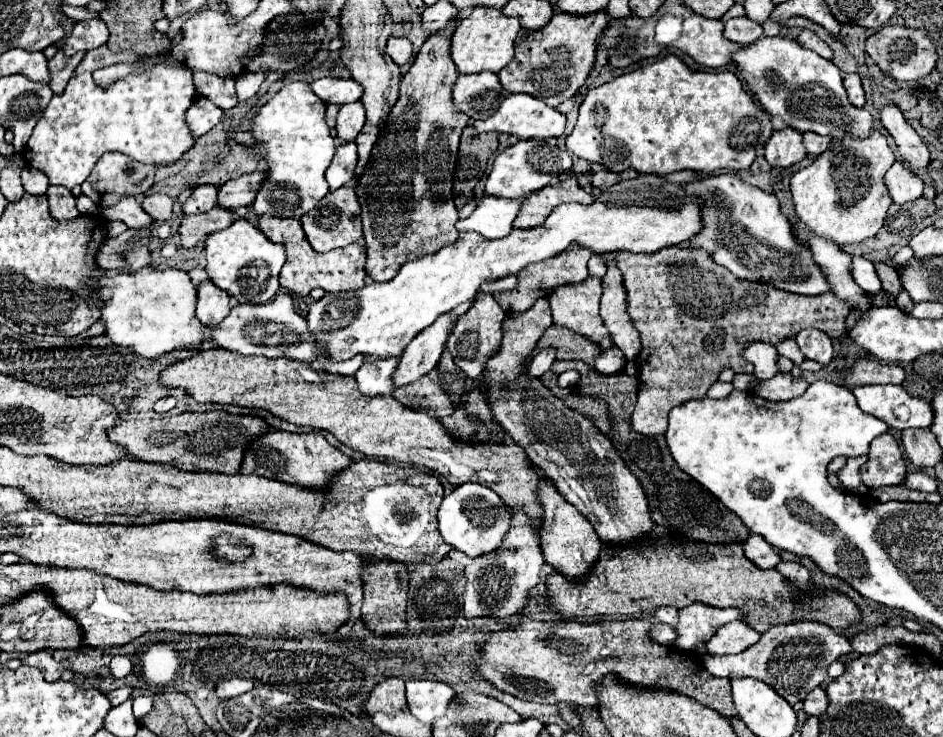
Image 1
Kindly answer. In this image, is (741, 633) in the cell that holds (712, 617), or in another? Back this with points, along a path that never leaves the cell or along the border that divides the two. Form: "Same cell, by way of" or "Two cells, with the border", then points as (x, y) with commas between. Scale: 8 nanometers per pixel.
Two cells, with the border (706, 642), (709, 642), (713, 638), (713, 635), (717, 633), (717, 631), (723, 625), (732, 623), (736, 620), (744, 620)

